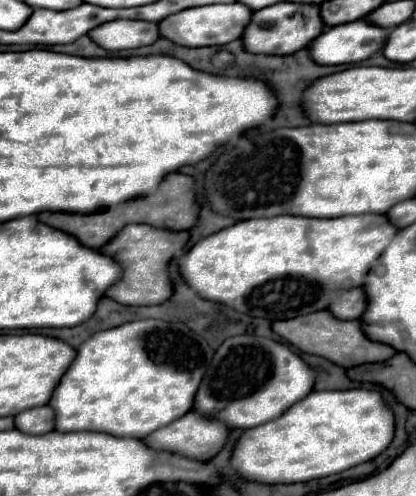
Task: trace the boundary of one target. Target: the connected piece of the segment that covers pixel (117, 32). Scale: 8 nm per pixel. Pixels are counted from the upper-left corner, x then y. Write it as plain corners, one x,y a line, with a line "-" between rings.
115,19
91,29
89,37
107,51
123,51
151,45
153,41
159,39
159,27
157,23
149,21

